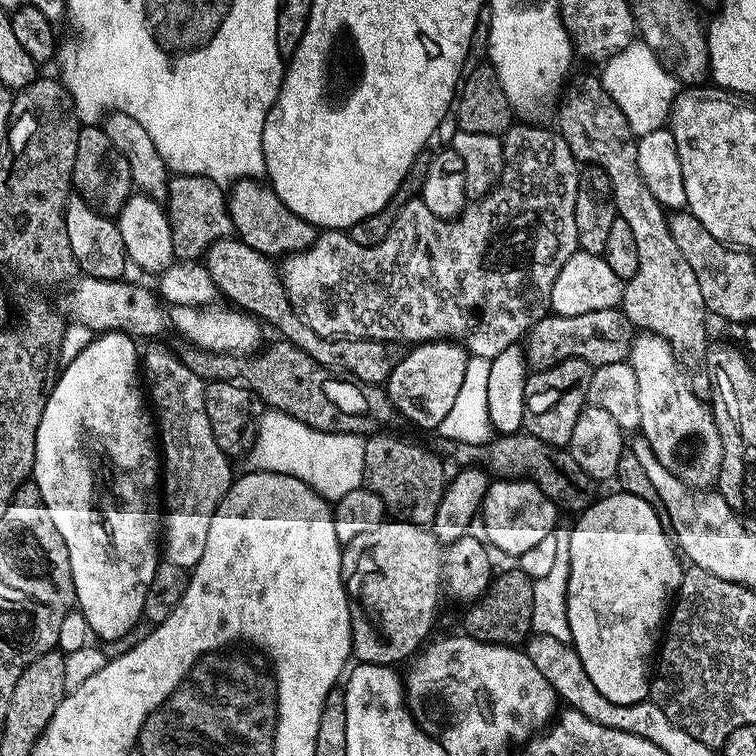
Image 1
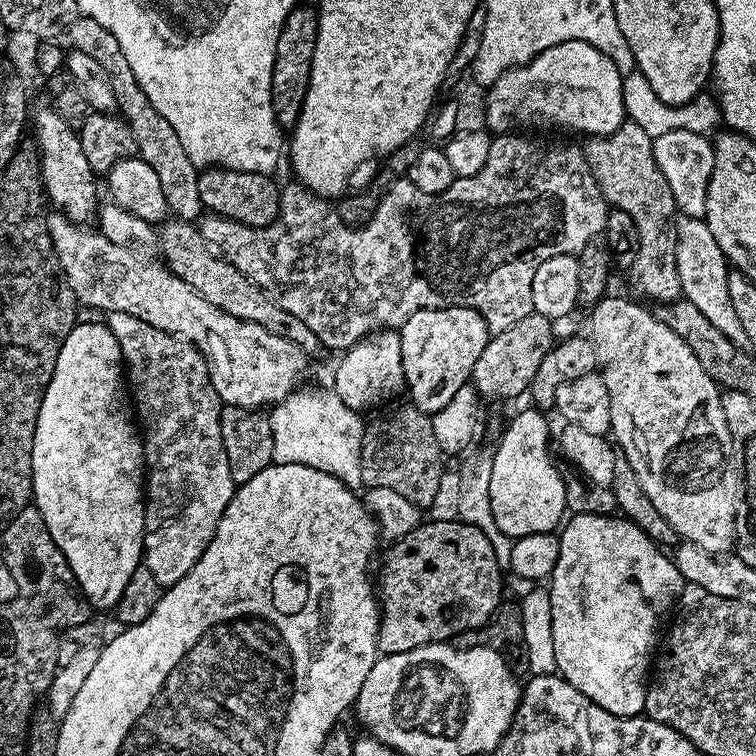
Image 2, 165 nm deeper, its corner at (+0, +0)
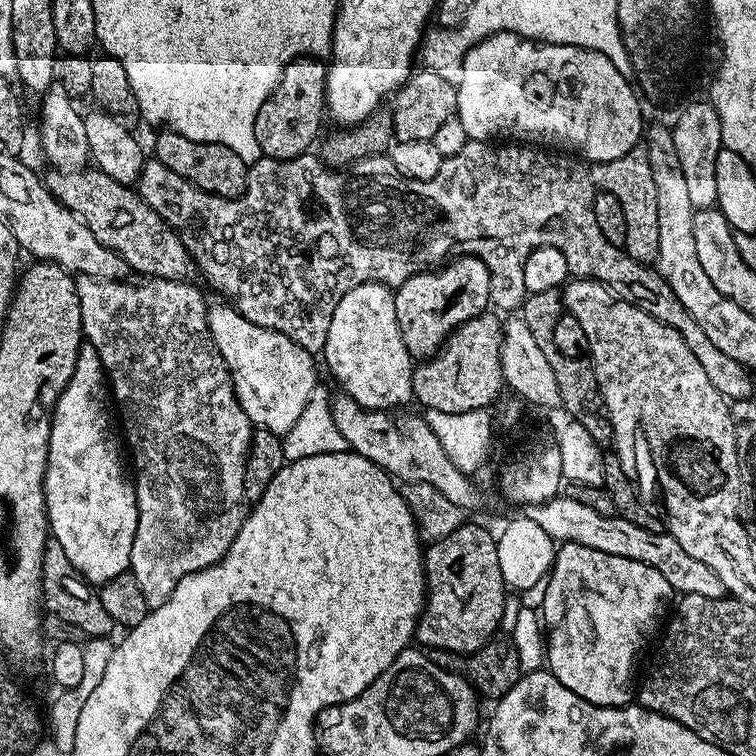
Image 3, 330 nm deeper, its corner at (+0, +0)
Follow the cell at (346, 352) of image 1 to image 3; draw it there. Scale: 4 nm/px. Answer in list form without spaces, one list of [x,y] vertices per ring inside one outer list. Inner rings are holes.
[[[89,166],[79,172],[61,172],[59,170],[48,170],[48,173],[43,173],[42,183],[45,188],[47,188],[48,193],[50,193],[62,206],[66,206],[69,210],[73,212],[75,216],[79,216],[81,220],[84,221],[84,225],[90,230],[90,234],[94,234],[94,238],[98,238],[98,242],[102,242],[102,246],[106,246],[111,252],[116,252],[120,257],[123,258],[125,265],[129,269],[132,268],[136,272],[141,272],[139,275],[144,278],[155,278],[158,280],[182,280],[187,281],[188,276],[191,272],[194,272],[194,261],[191,255],[189,255],[186,250],[184,243],[180,240],[180,236],[177,235],[176,231],[171,228],[164,221],[161,216],[154,214],[154,210],[150,210],[150,206],[146,206],[146,202],[141,200],[139,195],[131,187],[114,182],[114,178],[110,178],[106,173],[100,171],[99,168],[95,166]]]

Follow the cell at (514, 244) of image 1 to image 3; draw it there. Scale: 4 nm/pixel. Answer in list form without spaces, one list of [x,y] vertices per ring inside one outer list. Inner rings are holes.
[[[469,140],[468,144],[453,156],[445,158],[442,166],[438,170],[438,174],[434,174],[434,178],[429,180],[411,180],[405,176],[400,176],[394,170],[394,162],[391,158],[384,154],[368,154],[353,166],[349,172],[335,172],[332,168],[327,168],[318,157],[313,154],[305,154],[295,156],[289,160],[269,160],[261,158],[255,160],[248,169],[248,181],[244,187],[241,196],[235,196],[232,200],[227,200],[221,196],[215,196],[209,192],[204,192],[198,186],[194,186],[190,182],[186,182],[186,178],[182,178],[178,174],[174,174],[174,170],[170,170],[166,166],[162,166],[162,162],[158,162],[155,158],[145,159],[144,169],[140,172],[138,181],[138,195],[141,200],[146,202],[146,206],[150,206],[150,210],[154,210],[154,214],[158,214],[167,222],[180,240],[184,243],[189,255],[192,256],[195,267],[204,271],[204,276],[216,288],[221,288],[230,299],[236,300],[234,307],[236,311],[242,313],[247,320],[254,322],[263,328],[269,328],[275,332],[286,334],[286,338],[290,338],[298,346],[305,348],[307,352],[313,354],[323,353],[326,346],[327,330],[330,327],[331,315],[334,314],[334,308],[338,306],[339,300],[348,291],[353,290],[356,286],[362,286],[363,283],[380,283],[388,285],[389,288],[395,290],[400,285],[405,284],[412,276],[417,276],[419,272],[435,270],[449,259],[459,258],[461,256],[476,256],[486,265],[489,274],[492,276],[492,295],[490,297],[493,305],[497,304],[502,311],[508,312],[504,314],[512,314],[523,305],[526,295],[526,278],[524,277],[524,267],[526,266],[526,258],[530,258],[530,254],[536,248],[542,246],[554,246],[558,250],[562,250],[562,254],[566,254],[566,262],[568,263],[569,273],[573,277],[579,279],[592,279],[604,284],[611,289],[613,293],[621,300],[629,301],[636,304],[644,312],[648,312],[655,320],[669,325],[675,329],[683,338],[688,346],[692,349],[695,358],[702,365],[702,370],[706,373],[706,378],[714,390],[718,390],[724,398],[730,402],[735,400],[744,400],[752,392],[753,377],[748,369],[730,358],[728,354],[722,352],[718,347],[714,346],[714,342],[707,338],[706,332],[695,322],[689,311],[682,306],[677,295],[674,294],[673,288],[666,282],[657,269],[639,263],[636,259],[628,256],[623,248],[616,248],[612,243],[606,240],[602,230],[598,230],[598,222],[594,218],[594,198],[598,191],[592,182],[591,171],[579,159],[567,160],[564,156],[551,156],[548,152],[539,152],[536,148],[519,148],[516,144],[508,144],[512,142],[485,142],[483,140]]]

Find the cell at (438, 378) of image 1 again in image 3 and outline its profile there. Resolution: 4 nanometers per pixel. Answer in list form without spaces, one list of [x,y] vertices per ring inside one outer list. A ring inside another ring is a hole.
[[[461,256],[435,270],[410,277],[395,289],[394,295],[398,330],[406,350],[413,358],[431,358],[461,324],[481,315],[487,309],[484,307],[489,307],[492,276],[478,257]]]

